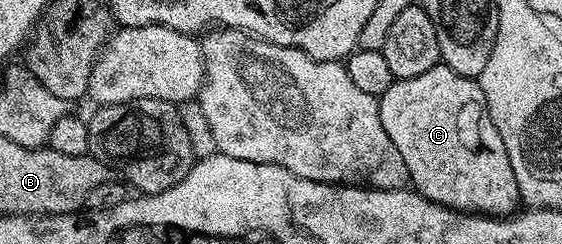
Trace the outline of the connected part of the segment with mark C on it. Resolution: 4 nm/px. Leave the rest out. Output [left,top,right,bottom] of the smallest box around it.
[379,63,521,218]

